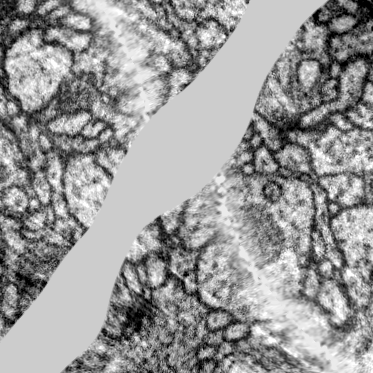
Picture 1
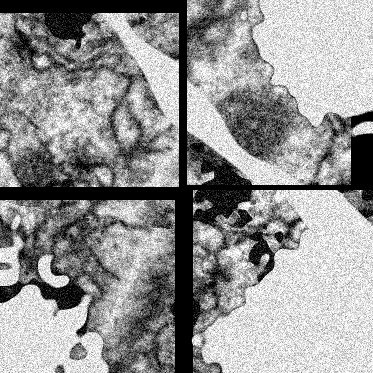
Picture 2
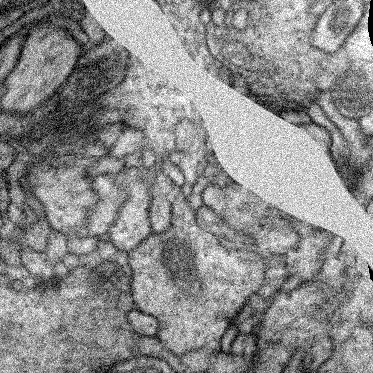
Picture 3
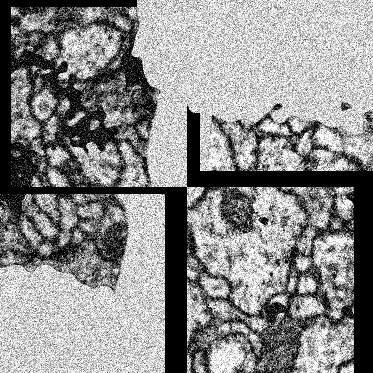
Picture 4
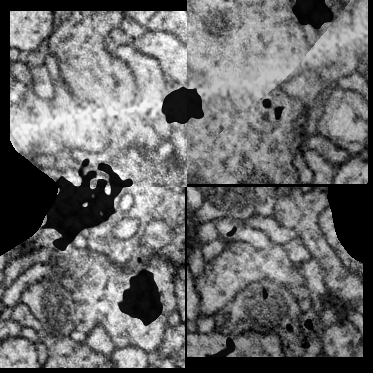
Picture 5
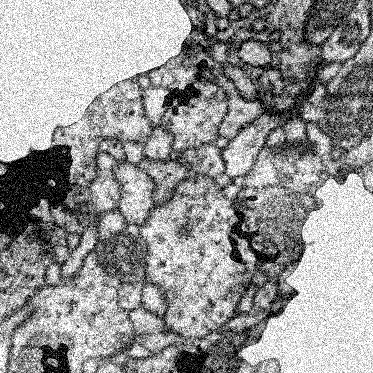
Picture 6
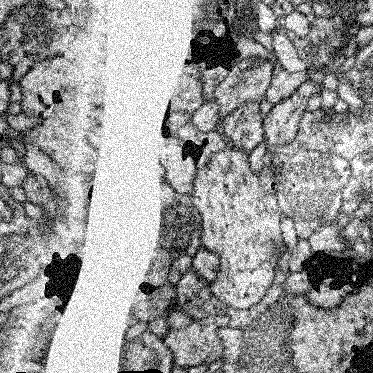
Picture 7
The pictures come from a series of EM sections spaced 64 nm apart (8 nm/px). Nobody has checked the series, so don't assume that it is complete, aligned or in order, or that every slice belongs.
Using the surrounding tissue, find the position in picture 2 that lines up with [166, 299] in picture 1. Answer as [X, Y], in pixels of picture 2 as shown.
[235, 254]

